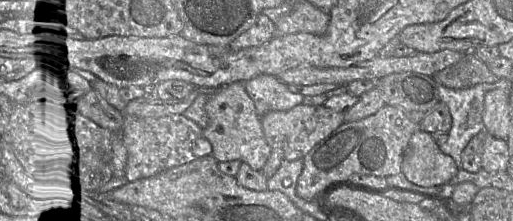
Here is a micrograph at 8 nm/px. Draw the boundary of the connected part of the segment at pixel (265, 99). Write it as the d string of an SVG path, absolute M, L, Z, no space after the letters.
M261 74L245 81L244 86L260 118L270 111L287 111L303 104L304 96L291 92L275 76Z

